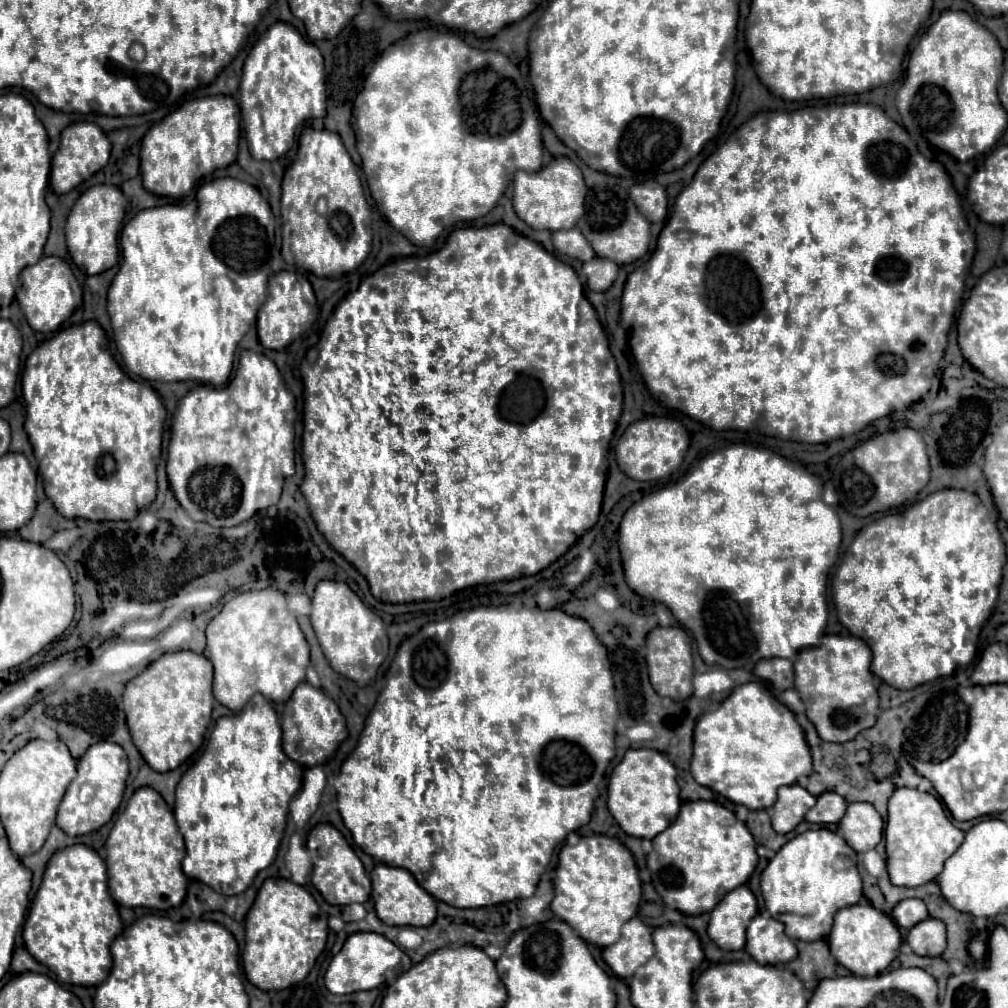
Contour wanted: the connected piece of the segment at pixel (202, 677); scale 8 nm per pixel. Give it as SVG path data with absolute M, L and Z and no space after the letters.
M193 651L165 653L143 673L125 685L123 705L135 747L151 769L163 773L177 769L193 755L205 737L213 711L213 665L205 655Z

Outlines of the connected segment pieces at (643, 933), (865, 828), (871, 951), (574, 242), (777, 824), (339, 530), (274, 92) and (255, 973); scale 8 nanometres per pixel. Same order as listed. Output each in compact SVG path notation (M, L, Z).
M629 919L621 929L621 939L603 949L603 959L621 979L631 979L639 965L645 965L653 955L651 929L639 919Z
M849 803L837 832L853 851L863 853L881 841L883 819L871 803Z
M857 903L835 913L835 923L829 935L829 947L837 963L849 969L853 975L859 977L875 977L883 973L891 961L897 957L901 945L899 927L871 903Z
M575 227L567 229L567 231L555 231L553 233L553 245L559 253L581 259L581 261L589 261L595 257L595 251L591 249L589 241Z
M797 783L779 789L779 797L773 805L773 817L771 817L773 829L779 835L793 831L813 805L815 805L815 797Z
M497 223L497 225L487 225L481 229L469 227L469 229L455 229L449 233L447 243L443 249L429 253L427 257L403 257L397 259L395 265L387 263L379 271L375 271L364 277L359 285L359 289L348 293L339 305L335 307L331 319L327 321L323 335L317 343L317 357L305 357L301 363L301 377L305 383L305 407L303 407L303 463L305 476L301 483L301 493L309 503L311 515L317 523L317 529L323 533L323 537L329 541L329 545L345 555L349 563L365 575L369 581L371 593L375 599L385 601L385 603L411 603L411 601L441 601L443 597L453 595L455 591L461 591L471 585L481 585L481 583L495 583L495 581L507 581L507 579L517 579L517 577L527 577L543 571L549 567L553 561L557 561L561 555L567 553L567 549L587 531L591 529L601 511L601 499L603 499L603 485L605 485L605 469L601 477L601 465L609 450L609 441L616 430L617 422L621 417L623 409L623 391L619 371L615 357L609 351L609 341L603 333L603 327L595 315L595 309L587 301L583 293L583 285L575 273L575 269L563 261L559 261L555 255L547 253L539 243L515 233L511 227Z
M289 23L271 25L249 51L239 85L239 107L249 153L255 159L279 159L295 141L297 127L313 117L327 115L323 55Z
M265 879L253 903L253 917L251 911L247 913L245 933L247 933L245 935L247 945L241 955L241 961L247 979L263 991L279 991L303 981L311 971L311 967L315 965L319 953L325 949L327 943L327 915L319 909L313 895L307 893L301 885L289 879Z

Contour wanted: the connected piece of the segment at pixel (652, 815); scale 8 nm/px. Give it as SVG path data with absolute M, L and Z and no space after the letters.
M629 749L623 761L611 773L607 805L627 835L653 839L667 829L671 821L675 821L681 807L675 765L667 759L667 755L655 749Z

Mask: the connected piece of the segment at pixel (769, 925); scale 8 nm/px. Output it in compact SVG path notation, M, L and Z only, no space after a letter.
M759 913L747 927L745 951L761 965L787 963L797 957L795 943L785 935L783 923Z

